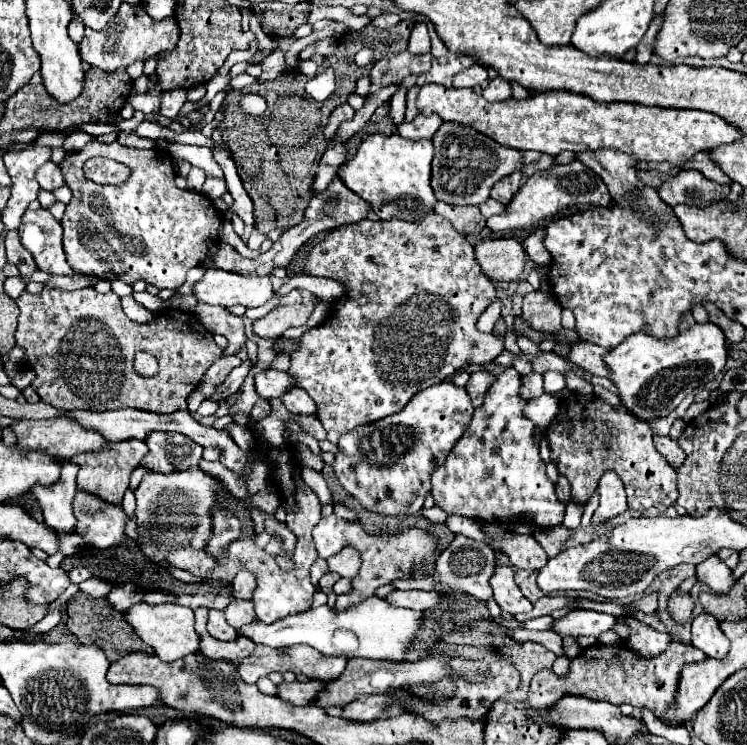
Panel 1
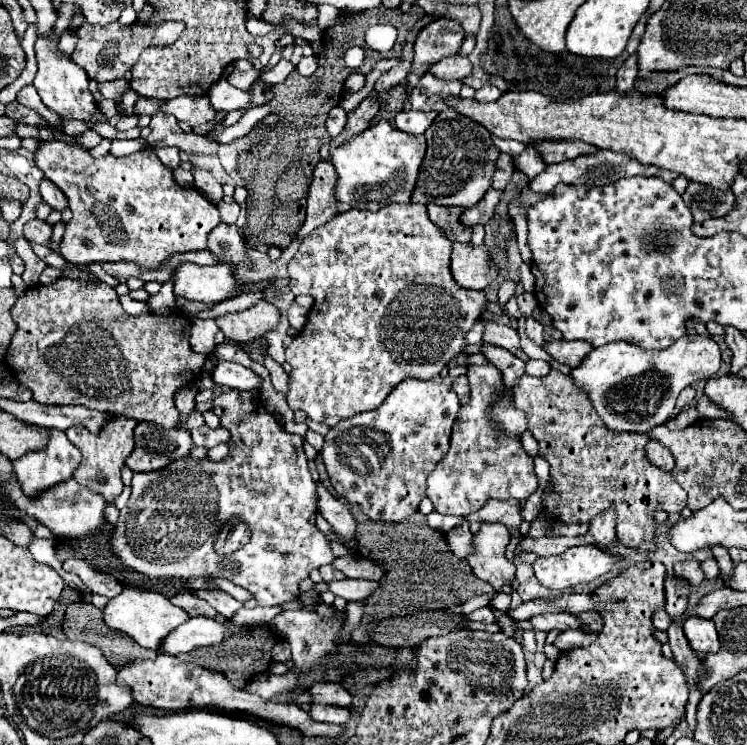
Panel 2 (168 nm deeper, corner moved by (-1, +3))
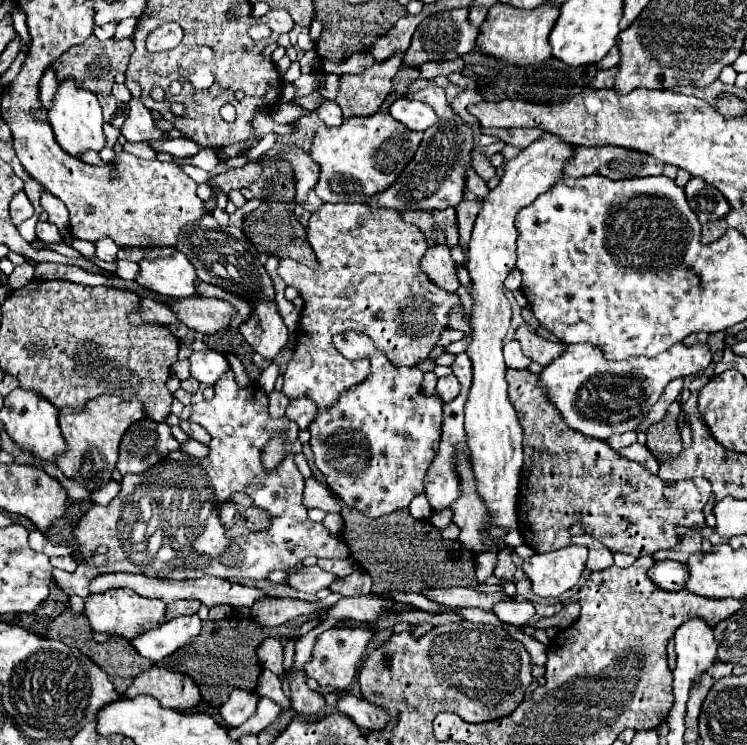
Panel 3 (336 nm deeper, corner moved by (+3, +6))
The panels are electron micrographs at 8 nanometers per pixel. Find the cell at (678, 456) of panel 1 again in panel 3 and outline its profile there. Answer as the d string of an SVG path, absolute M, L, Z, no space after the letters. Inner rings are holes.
M633 443L633 445L625 447L625 449L621 449L621 455L627 457L627 459L631 459L631 461L639 461L639 463L641 463L645 469L649 469L651 473L657 473L657 471L659 471L657 459L653 457L653 453L651 453L645 445Z

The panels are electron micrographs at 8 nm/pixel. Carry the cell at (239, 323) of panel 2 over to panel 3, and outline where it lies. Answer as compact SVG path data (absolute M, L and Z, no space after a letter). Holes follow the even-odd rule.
M187 297L171 305L189 329L199 333L217 333L231 325L231 319L237 315L237 309L223 299L205 299L205 297Z

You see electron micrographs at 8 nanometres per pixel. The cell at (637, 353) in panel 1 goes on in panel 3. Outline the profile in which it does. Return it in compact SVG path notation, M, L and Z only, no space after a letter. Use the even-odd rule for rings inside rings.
M575 343L567 345L563 357L549 363L539 377L551 403L561 411L571 429L607 441L615 433L635 431L649 409L659 401L669 381L697 375L705 371L711 361L713 353L707 343L695 343L691 347L677 343L655 357L629 357L625 361L607 361L599 347Z

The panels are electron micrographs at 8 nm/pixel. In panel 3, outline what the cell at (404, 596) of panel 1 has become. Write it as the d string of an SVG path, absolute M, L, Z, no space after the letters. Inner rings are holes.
M319 565L303 567L301 571L297 569L297 571L289 573L289 585L307 595L315 595L321 589L329 589L331 583L335 583L335 579L339 579L339 577L335 577L327 571L321 571Z

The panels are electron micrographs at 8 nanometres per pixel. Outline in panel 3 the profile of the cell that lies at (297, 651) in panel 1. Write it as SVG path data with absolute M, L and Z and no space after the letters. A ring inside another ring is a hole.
M363 571L351 573L347 579L333 583L331 589L337 589L343 597L359 597L359 595L369 595L371 593L371 577Z

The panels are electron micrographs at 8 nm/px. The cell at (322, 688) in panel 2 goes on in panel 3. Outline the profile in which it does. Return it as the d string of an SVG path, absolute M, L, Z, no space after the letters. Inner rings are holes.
M343 693L337 699L337 711L343 715L349 715L361 729L383 729L389 721L389 715L383 709L351 693Z

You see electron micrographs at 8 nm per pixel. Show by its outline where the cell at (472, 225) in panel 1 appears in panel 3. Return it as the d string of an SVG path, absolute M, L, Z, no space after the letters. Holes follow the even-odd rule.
M447 207L443 211L437 211L437 209L435 211L407 209L407 211L403 211L403 219L417 225L419 229L423 229L429 245L445 243L449 247L455 247L457 241L459 241L457 219L455 219L455 209L453 207Z

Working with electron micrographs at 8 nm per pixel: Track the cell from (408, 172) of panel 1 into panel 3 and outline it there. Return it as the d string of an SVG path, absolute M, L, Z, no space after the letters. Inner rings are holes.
M389 113L351 117L341 127L321 127L315 133L311 157L321 165L315 193L325 203L365 203L383 189L389 189L413 159L423 133L409 131Z

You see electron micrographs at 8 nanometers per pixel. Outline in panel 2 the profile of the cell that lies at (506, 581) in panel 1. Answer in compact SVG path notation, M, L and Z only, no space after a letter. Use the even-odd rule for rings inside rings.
M481 524L473 534L473 552L467 556L475 576L487 580L493 588L511 584L515 578L515 564L505 558L509 532L503 524Z

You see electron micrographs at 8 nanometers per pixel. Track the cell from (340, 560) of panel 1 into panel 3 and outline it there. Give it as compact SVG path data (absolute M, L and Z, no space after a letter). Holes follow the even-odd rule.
M309 477L305 481L305 493L303 493L303 505L307 509L321 509L325 513L341 513L339 497L335 497L327 487L323 487L315 477Z

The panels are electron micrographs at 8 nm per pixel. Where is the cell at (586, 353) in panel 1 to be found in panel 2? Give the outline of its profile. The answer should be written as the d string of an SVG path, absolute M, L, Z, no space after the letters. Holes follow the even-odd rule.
M553 340L553 342L545 342L541 348L543 348L551 358L555 358L557 362L575 368L575 366L583 360L583 356L585 356L593 346L587 344L587 342L579 342L579 340L577 340L577 342Z

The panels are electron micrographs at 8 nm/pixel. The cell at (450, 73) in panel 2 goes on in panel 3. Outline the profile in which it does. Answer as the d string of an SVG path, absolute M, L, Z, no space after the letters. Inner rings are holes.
M455 59L455 61L427 61L419 67L421 77L423 79L433 79L439 75L449 75L453 71L461 71L463 69L463 59Z

